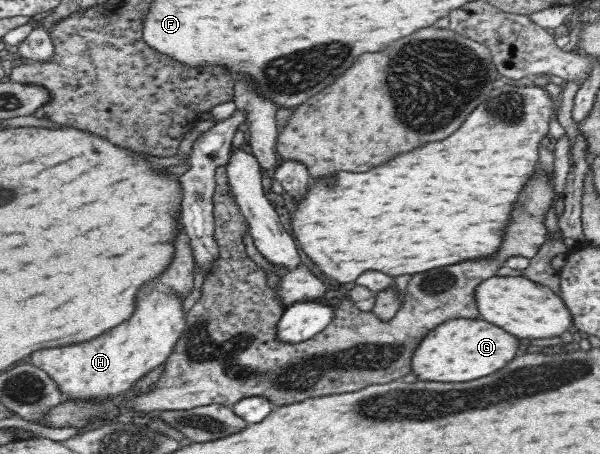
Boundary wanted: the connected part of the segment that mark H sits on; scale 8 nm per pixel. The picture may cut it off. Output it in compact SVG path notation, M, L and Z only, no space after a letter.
M156 282L146 284L138 292L134 316L111 328L96 340L86 344L72 344L66 348L40 348L30 356L30 362L46 371L65 400L101 401L125 396L132 384L173 353L173 348L185 327L183 300L174 292L164 292Z

